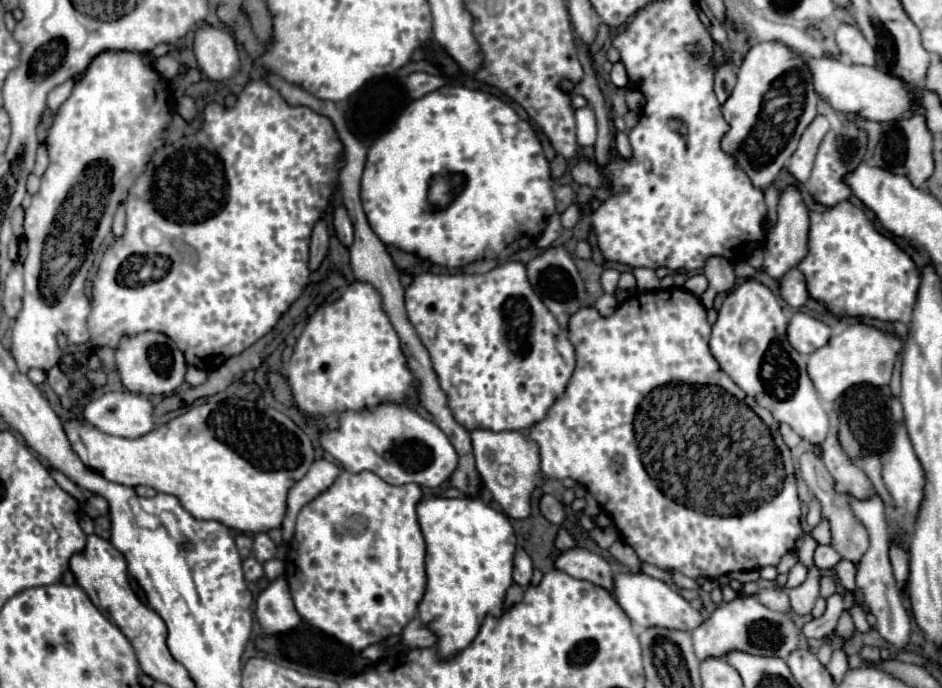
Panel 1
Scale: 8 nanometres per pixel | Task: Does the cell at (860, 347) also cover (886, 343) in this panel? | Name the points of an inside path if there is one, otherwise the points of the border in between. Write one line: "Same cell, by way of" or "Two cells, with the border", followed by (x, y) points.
Same cell, by way of (872, 338)

